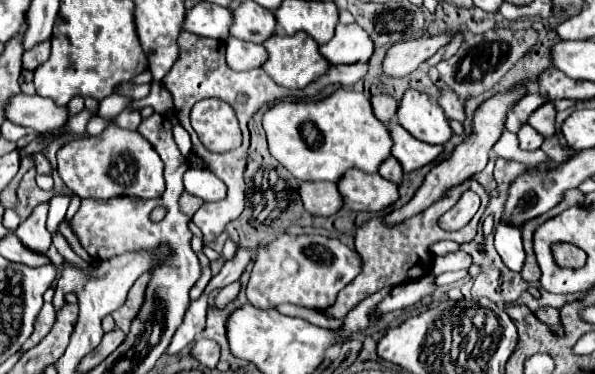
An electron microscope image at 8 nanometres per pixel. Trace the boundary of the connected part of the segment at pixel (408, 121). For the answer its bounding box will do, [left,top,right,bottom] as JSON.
[397,89,453,145]

